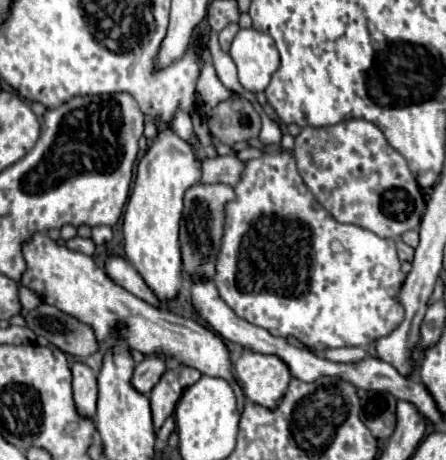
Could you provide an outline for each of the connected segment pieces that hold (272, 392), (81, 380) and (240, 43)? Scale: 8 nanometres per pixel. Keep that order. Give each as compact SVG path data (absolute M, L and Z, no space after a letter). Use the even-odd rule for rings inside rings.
M242 349L240 357L234 361L236 377L244 385L246 399L274 409L292 379L288 365L276 355L264 355L252 349Z
M72 363L72 387L78 411L84 417L94 417L96 413L96 375L86 363Z
M256 29L238 31L230 47L230 57L238 67L238 81L250 93L264 91L274 71L280 67L274 39Z

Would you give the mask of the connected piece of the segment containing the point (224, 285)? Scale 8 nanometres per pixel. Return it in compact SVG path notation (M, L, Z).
M278 145L264 147L262 157L250 159L246 163L246 169L242 173L240 183L234 187L236 197L226 205L226 229L224 229L224 245L220 249L218 265L216 265L216 277L214 283L220 291L220 297L226 301L226 305L242 319L268 329L276 337L288 337L294 335L304 345L312 345L318 349L324 347L366 347L372 341L384 337L384 333L390 333L402 319L404 309L400 309L400 303L396 301L396 293L400 291L400 285L404 283L404 273L400 269L400 259L396 255L396 243L392 239L378 237L376 233L362 229L358 225L344 225L344 223L330 223L330 213L308 193L308 187L304 181L300 181L300 173L296 169L296 161L292 157L292 151L280 151Z

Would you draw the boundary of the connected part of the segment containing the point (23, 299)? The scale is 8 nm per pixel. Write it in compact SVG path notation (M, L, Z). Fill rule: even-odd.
M20 287L20 303L22 303L22 307L24 307L26 311L32 311L32 309L36 309L36 307L40 305L40 299L38 299L36 293L32 293L30 289Z

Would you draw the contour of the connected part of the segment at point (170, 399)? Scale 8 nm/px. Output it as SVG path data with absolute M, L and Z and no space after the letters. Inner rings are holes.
M178 365L174 369L168 369L160 381L154 385L150 391L150 405L152 405L152 419L154 419L154 429L158 431L164 423L166 417L174 413L174 407L182 395L182 391L190 385L194 385L202 373L198 369Z

